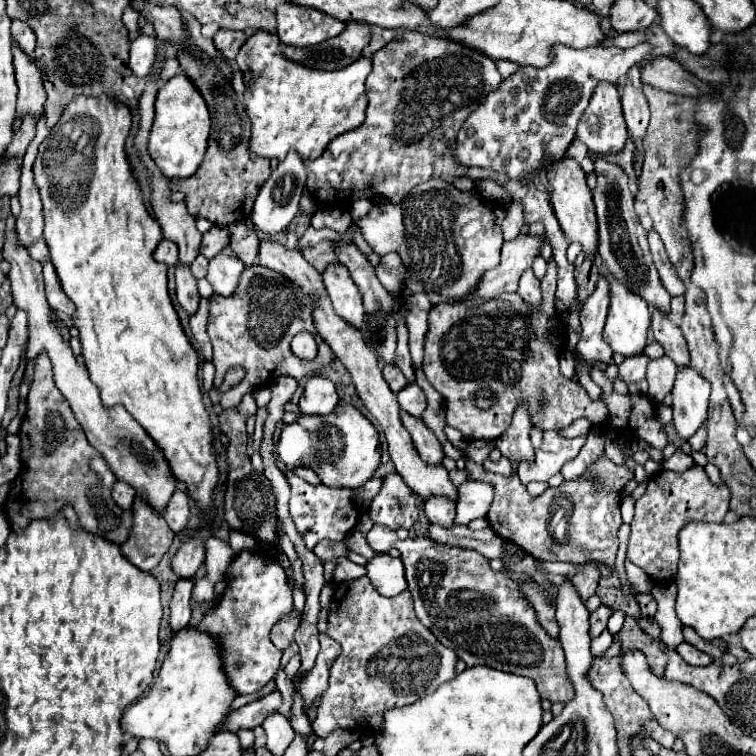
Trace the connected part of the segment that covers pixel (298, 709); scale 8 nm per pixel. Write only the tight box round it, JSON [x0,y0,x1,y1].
[291,693,311,737]

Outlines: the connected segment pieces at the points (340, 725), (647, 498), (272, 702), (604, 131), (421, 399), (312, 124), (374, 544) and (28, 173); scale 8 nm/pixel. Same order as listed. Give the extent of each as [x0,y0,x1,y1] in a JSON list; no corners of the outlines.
[[313,577,455,737],[627,467,729,583],[219,691,281,733],[577,83,629,153],[397,383,427,417],[235,31,371,161],[365,525,399,551],[15,107,49,247]]

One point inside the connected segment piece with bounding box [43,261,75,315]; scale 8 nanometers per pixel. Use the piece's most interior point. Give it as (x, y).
(57, 299)

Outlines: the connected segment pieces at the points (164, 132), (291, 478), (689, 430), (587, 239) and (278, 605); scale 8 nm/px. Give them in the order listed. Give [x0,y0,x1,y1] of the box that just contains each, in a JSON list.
[[149,73,209,177],[285,471,357,549],[673,367,711,441],[547,157,599,259],[197,551,295,695]]

